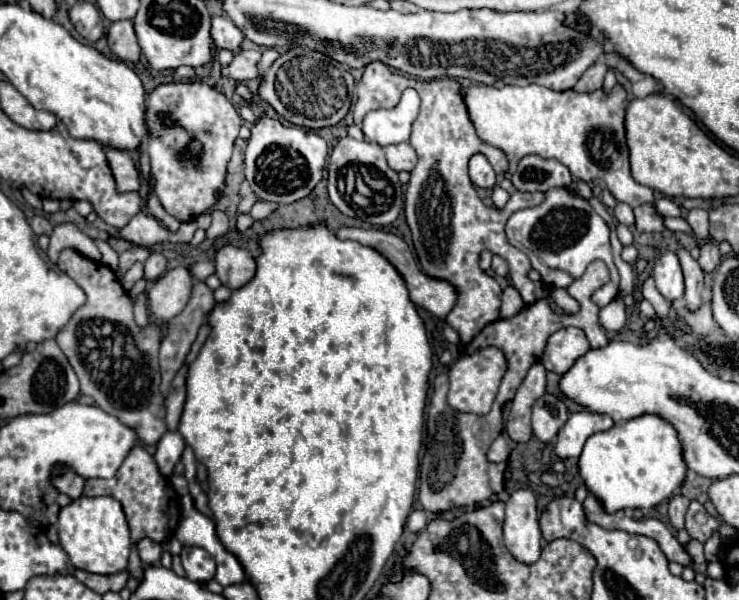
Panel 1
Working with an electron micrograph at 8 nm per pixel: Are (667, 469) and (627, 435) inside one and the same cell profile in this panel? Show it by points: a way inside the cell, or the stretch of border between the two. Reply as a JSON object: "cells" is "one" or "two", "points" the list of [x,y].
{"cells":"one","points":[[654,469]]}

